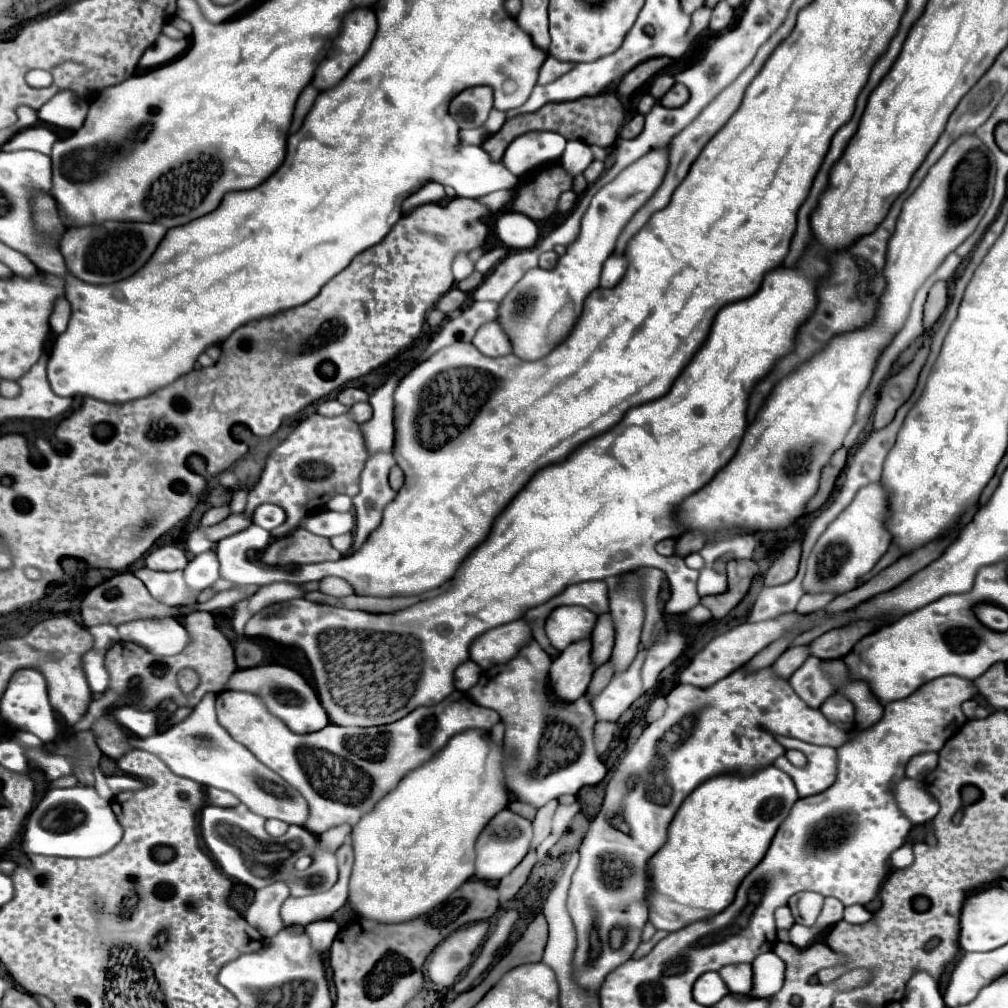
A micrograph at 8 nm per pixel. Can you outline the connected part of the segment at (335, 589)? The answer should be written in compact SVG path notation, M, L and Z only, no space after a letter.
M325 576L323 580L319 580L319 590L331 596L349 596L353 592L351 586L337 576Z

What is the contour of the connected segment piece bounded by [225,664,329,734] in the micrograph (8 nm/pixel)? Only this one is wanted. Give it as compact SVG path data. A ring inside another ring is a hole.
M261 664L255 668L235 670L235 674L231 674L231 678L227 680L225 690L243 690L243 692L257 694L259 698L263 698L267 710L273 716L281 718L297 734L315 732L329 724L325 710L319 706L315 690L307 684L307 680L297 670L283 664Z

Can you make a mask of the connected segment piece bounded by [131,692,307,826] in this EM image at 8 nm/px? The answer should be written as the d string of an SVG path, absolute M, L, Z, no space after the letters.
M213 692L205 694L183 722L149 738L131 738L131 746L159 756L177 776L191 778L201 786L215 786L235 794L249 810L263 818L277 818L299 826L303 826L307 820L307 802L303 796L279 774L259 762L251 750L233 740L233 736L223 726L219 726Z

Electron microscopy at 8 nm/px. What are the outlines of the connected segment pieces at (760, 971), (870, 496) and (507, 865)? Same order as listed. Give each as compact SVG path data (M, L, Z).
M773 951L759 954L753 960L755 968L755 986L751 996L755 998L771 998L785 980L785 964Z
M879 482L857 492L853 502L827 526L807 558L807 574L803 578L803 588L807 594L829 592L839 596L857 588L859 578L875 566L891 544L891 536L883 526L885 508L887 494Z
M509 808L495 814L495 818L489 820L489 824L481 830L481 834L475 842L475 852L477 852L475 876L479 880L501 880L503 876L507 876L525 858L531 836L533 836L533 830L531 830L529 820L521 818L519 814L511 812Z

